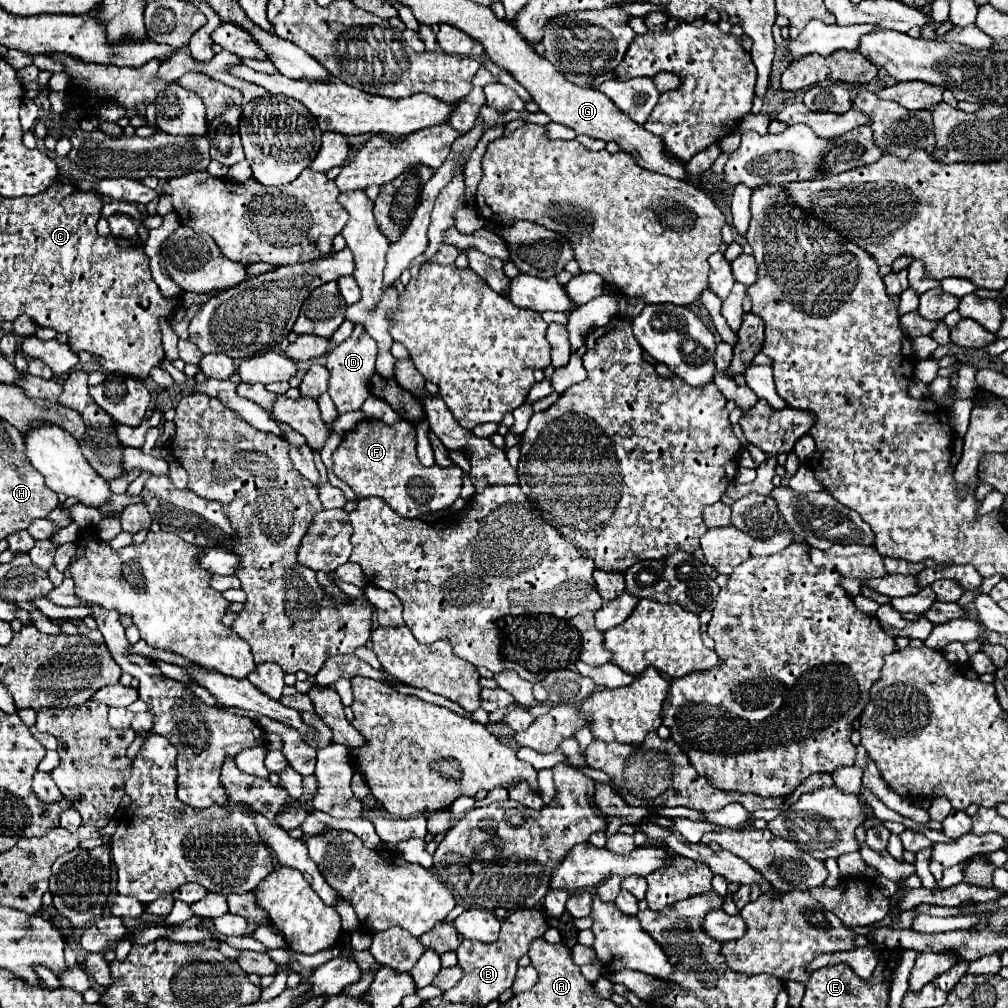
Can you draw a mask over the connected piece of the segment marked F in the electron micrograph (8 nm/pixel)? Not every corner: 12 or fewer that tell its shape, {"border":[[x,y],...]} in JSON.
{"border":[[361,421],[333,471],[401,517],[449,509],[463,471],[423,467],[415,427]]}

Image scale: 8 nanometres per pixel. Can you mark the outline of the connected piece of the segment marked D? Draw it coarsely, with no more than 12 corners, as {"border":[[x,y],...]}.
{"border":[[361,325],[329,351],[329,395],[339,413],[371,395],[375,341]]}

